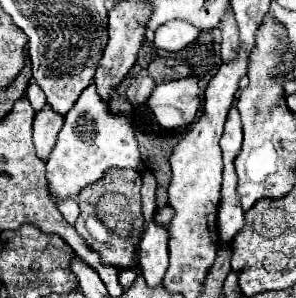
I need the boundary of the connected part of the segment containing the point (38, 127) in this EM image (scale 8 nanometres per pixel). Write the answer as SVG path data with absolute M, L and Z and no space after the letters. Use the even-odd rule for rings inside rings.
M45 104L45 108L41 112L35 114L33 120L33 142L35 142L35 150L37 156L41 160L47 160L49 152L55 146L55 138L63 126L65 118L61 114L57 114L55 110L49 110L49 104Z

